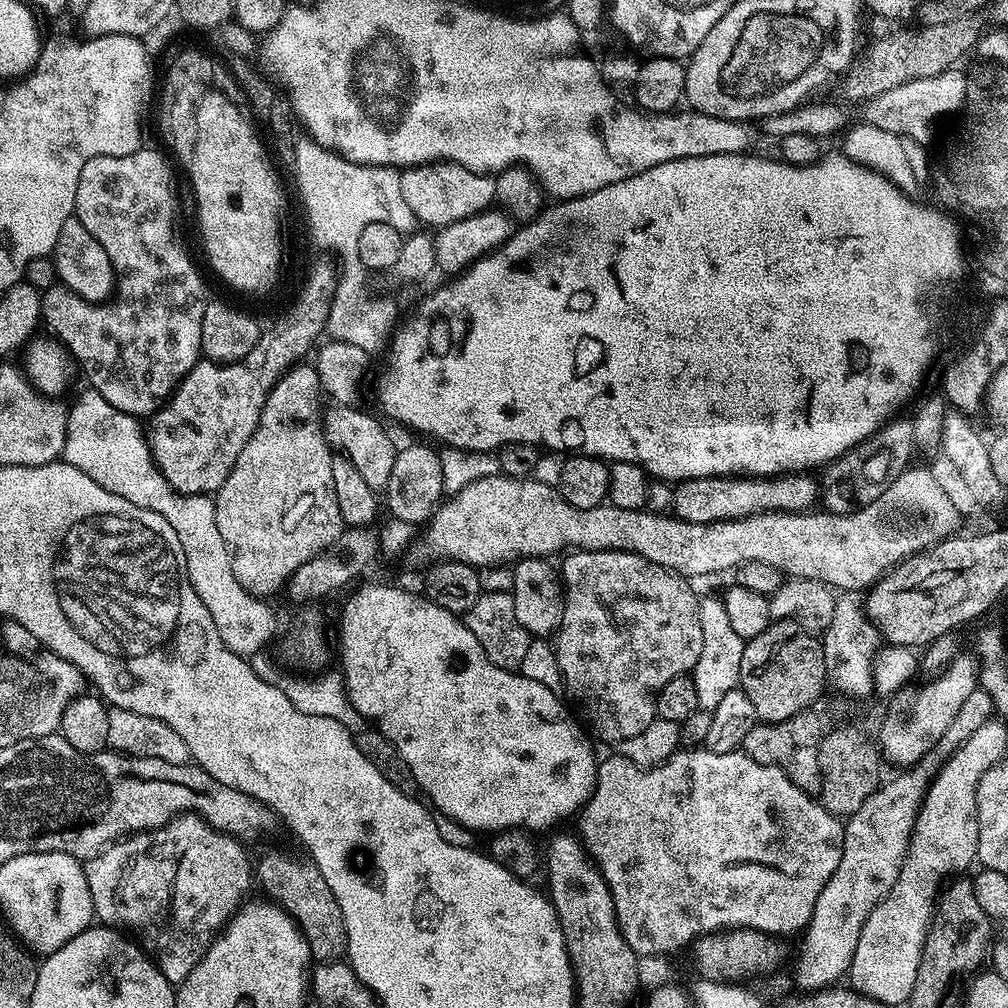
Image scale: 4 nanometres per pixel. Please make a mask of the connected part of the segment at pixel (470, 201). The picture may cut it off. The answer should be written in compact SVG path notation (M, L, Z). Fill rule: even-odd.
M438 160L435 164L416 164L412 168L400 172L402 199L414 210L417 221L432 230L444 228L447 224L462 222L462 218L470 218L474 214L483 212L485 208L493 207L496 199L496 182L491 175L475 172L461 164L452 164L449 160Z

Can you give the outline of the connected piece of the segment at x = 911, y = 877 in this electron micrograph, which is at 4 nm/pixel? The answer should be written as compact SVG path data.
M945 759L940 771L928 785L898 882L894 882L890 894L886 894L886 898L882 898L878 906L870 910L870 918L866 918L862 934L858 934L858 947L854 949L852 964L846 973L852 991L882 1002L885 1006L907 1005L911 1001L928 928L932 924L942 885L955 874L963 873L960 872L963 868L970 867L972 863L975 865L978 860L976 851L980 818L974 818L974 778L966 778L964 768L950 768L952 764L956 762Z

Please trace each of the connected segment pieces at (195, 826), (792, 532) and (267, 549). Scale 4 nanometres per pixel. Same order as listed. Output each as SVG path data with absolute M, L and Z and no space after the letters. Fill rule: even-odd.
M194 812L176 816L160 828L150 828L147 832L121 838L87 861L84 869L90 882L95 919L101 925L131 933L160 967L166 979L173 986L179 986L190 970L198 966L229 921L240 912L245 903L244 895L254 884L254 864L251 859L248 861L248 852L243 847L247 848L237 837L220 832Z
M909 466L905 468L904 473L898 478L894 478L894 482L890 482L890 486L886 486L886 490L882 490L882 494L878 498L874 498L874 502L867 504L865 508L860 508L856 512L851 512L843 516L842 514L834 514L827 510L809 510L799 514L791 512L763 512L762 514L754 514L747 516L741 520L719 520L713 524L691 524L685 520L676 519L672 514L661 514L659 512L650 512L647 510L622 510L614 507L610 502L599 504L596 508L590 510L578 510L578 506L570 506L570 502L566 502L560 497L559 487L544 485L542 482L533 478L525 478L519 480L513 476L505 476L499 474L492 477L484 477L480 481L476 481L472 485L468 485L463 491L455 495L448 504L443 505L443 508L437 513L433 521L432 528L432 544L441 553L441 557L450 560L461 560L463 564L471 564L473 566L496 566L501 562L512 562L517 558L548 558L551 557L551 552L563 553L565 550L583 550L585 552L597 552L598 550L618 550L619 552L636 552L642 558L646 558L655 564L661 564L664 568L669 568L670 571L678 573L679 576L685 578L693 578L692 576L712 576L715 572L728 572L740 568L746 562L767 562L769 566L774 566L779 572L783 572L785 577L799 578L801 580L821 580L822 583L828 585L833 590L843 590L844 592L855 592L857 590L868 590L875 585L876 581L881 579L885 574L892 571L896 565L903 562L909 556L916 555L917 552L924 552L927 548L933 548L941 540L947 540L949 536L957 531L956 523L962 517L962 512L956 508L954 502L950 502L947 498L945 490L938 486L934 480L934 476L929 472L927 467L916 468L917 466Z
M311 363L292 365L270 390L254 434L238 454L238 462L234 462L224 485L214 493L218 531L232 553L234 578L251 596L272 598L268 596L279 588L281 591L302 562L325 552L346 530L332 489L334 453L324 435L321 405L316 405L316 395L319 397L321 392L320 379Z

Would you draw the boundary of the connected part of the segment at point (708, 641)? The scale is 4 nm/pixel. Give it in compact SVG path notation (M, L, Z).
M717 596L699 597L698 622L702 626L702 654L698 654L698 662L691 670L694 687L698 690L698 702L701 708L716 708L722 697L730 694L740 682L742 652L745 640L733 629L723 599Z

